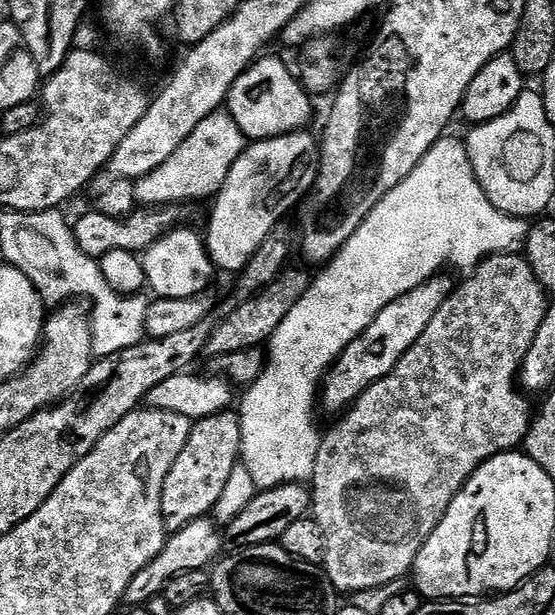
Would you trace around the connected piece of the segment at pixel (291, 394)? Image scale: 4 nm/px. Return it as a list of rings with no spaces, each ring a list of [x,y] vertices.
[[[444,135],[437,144],[430,149],[425,155],[425,159],[421,159],[421,163],[417,163],[417,167],[413,167],[413,171],[401,184],[393,187],[393,191],[389,191],[389,195],[385,195],[385,199],[381,199],[381,203],[377,203],[377,207],[373,207],[373,211],[365,219],[365,223],[361,223],[359,230],[353,234],[343,245],[343,249],[330,261],[326,262],[324,271],[320,277],[316,276],[310,287],[305,291],[305,295],[295,304],[291,316],[289,318],[289,329],[291,325],[291,385],[263,385],[258,386],[259,389],[259,409],[242,410],[239,413],[239,422],[241,423],[241,439],[243,440],[243,451],[241,454],[241,463],[245,467],[249,467],[249,475],[253,475],[253,483],[256,490],[272,489],[278,485],[288,485],[294,481],[300,483],[310,482],[315,475],[315,464],[317,463],[317,451],[321,440],[321,429],[315,426],[315,409],[317,413],[317,390],[320,388],[321,382],[328,369],[334,365],[336,359],[345,351],[345,347],[349,347],[349,343],[353,343],[353,339],[357,339],[365,331],[365,327],[369,327],[369,323],[373,323],[373,319],[377,319],[377,315],[389,303],[393,303],[393,299],[397,299],[401,295],[405,295],[409,291],[413,291],[417,287],[424,285],[430,277],[440,276],[444,272],[443,269],[450,263],[455,269],[467,269],[473,271],[481,264],[486,257],[491,257],[495,253],[509,253],[519,251],[526,246],[528,222],[521,217],[509,217],[501,212],[497,207],[493,207],[493,203],[489,203],[489,199],[485,195],[485,191],[481,187],[481,183],[477,179],[477,175],[473,171],[473,163],[469,159],[469,151],[466,144],[462,140],[459,141],[452,135]]]

